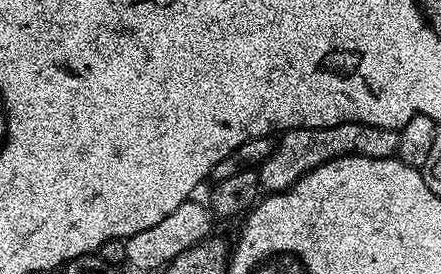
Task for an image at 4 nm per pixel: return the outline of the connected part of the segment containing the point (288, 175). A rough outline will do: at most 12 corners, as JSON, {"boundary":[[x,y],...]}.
{"boundary":[[359,122],[288,130],[257,167],[279,194],[308,172],[359,154],[393,158],[398,131]]}

